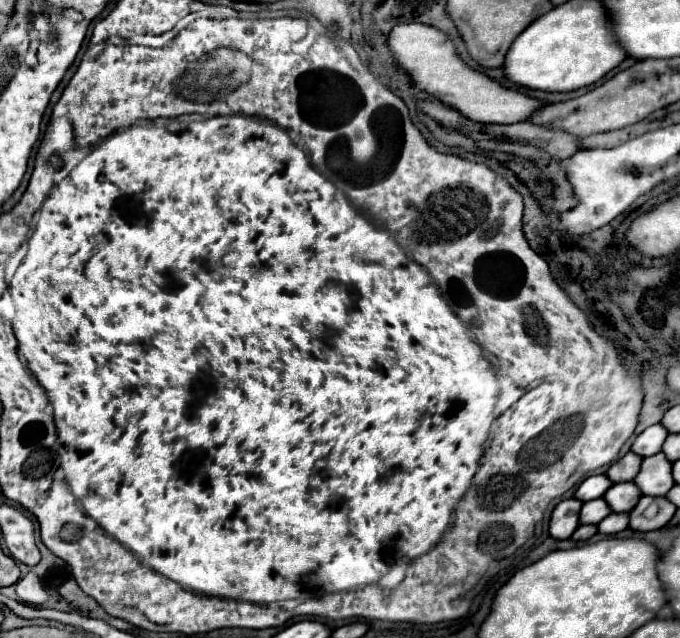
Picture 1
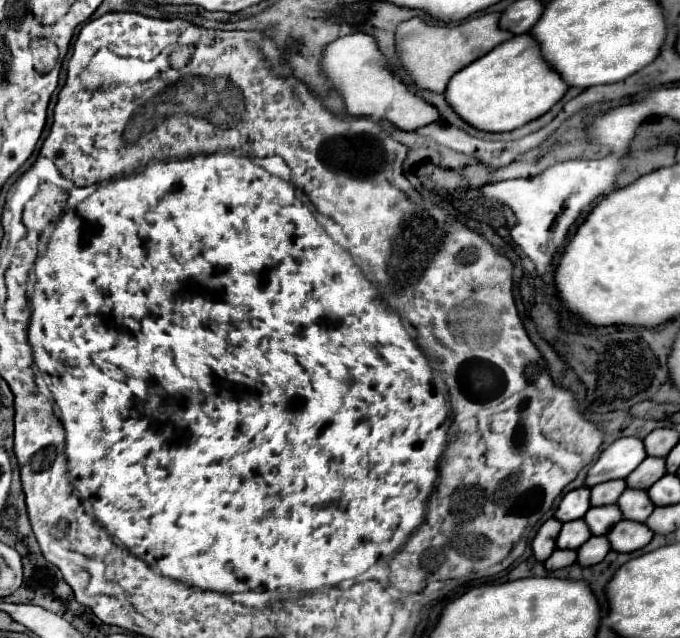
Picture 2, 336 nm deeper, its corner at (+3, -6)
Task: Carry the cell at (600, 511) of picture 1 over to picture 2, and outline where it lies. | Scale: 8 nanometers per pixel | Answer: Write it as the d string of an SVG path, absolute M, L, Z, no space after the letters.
M582 520L566 522L566 524L562 524L562 530L556 538L556 548L578 550L590 536L592 534L590 534L590 530L586 530L586 522L582 522Z

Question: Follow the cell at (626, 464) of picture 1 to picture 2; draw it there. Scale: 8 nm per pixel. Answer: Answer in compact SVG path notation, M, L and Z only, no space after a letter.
M610 480L610 482L602 482L592 490L592 506L608 506L608 504L616 504L620 494L626 490L626 482L624 480Z

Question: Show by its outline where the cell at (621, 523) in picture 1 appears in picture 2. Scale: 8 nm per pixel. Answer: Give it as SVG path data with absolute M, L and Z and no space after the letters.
M592 536L582 548L578 548L578 564L582 568L594 566L604 560L604 556L610 552L610 544L606 542L606 536Z

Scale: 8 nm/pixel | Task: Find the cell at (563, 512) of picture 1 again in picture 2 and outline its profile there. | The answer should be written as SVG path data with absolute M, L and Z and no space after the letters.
M550 518L540 526L536 538L532 540L532 552L538 562L544 562L556 550L556 538L558 538L560 526L562 522L558 522L556 518Z

